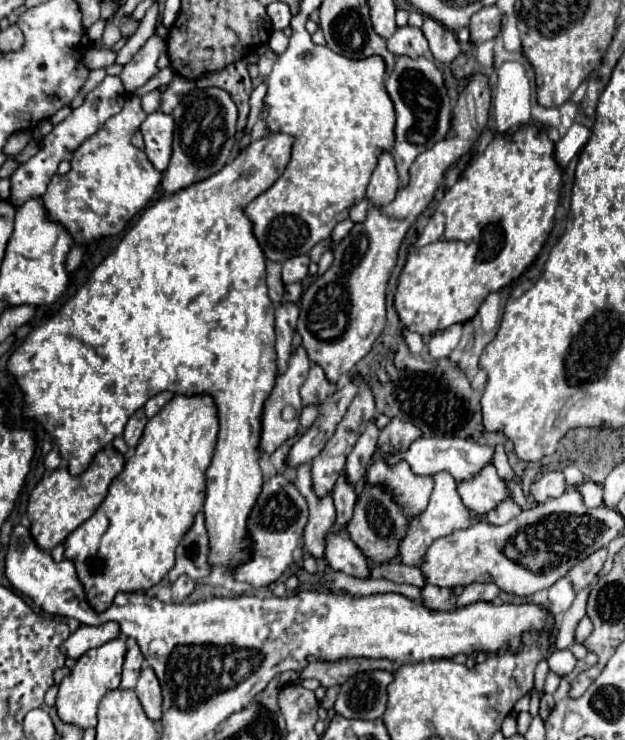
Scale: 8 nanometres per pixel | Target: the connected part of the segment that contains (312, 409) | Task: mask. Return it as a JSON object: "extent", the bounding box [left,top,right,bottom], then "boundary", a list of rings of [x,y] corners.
{"extent":[299,405,319,429],"boundary":[[[309,405],[309,407],[305,407],[305,409],[301,411],[301,415],[299,415],[299,423],[301,423],[301,427],[303,427],[303,429],[309,429],[309,427],[313,425],[313,421],[315,421],[317,415],[319,415],[319,407],[317,407],[317,405]]]}

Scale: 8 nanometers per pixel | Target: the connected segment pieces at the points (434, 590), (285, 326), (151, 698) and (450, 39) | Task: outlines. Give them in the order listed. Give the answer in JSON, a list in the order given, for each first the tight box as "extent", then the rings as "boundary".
[{"extent":[423,585,463,611],"boundary":[[[435,585],[423,587],[423,605],[427,609],[439,609],[439,611],[449,611],[455,609],[457,595],[463,591],[463,587],[453,587],[453,589],[441,589]]]},{"extent":[275,303,299,373],"boundary":[[[281,303],[275,307],[275,351],[277,351],[277,367],[279,373],[287,369],[287,359],[291,355],[291,337],[295,331],[295,323],[299,317],[299,307],[295,303]]]},{"extent":[135,667,161,723],"boundary":[[[151,667],[141,669],[135,693],[137,693],[147,717],[157,723],[161,719],[161,687],[159,687],[159,681]]]},{"extent":[421,17,459,63],"boundary":[[[425,17],[425,23],[421,25],[421,31],[425,39],[429,41],[429,49],[435,57],[435,61],[451,63],[459,55],[459,41],[451,29],[441,25],[439,21]]]}]

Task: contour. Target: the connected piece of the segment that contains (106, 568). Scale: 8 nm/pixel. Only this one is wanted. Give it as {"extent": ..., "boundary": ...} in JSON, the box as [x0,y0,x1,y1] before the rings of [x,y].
{"extent":[65,393,219,611],"boundary":[[[207,393],[175,395],[155,417],[149,419],[135,455],[125,463],[121,475],[111,483],[97,511],[65,539],[65,557],[73,561],[87,601],[95,611],[105,611],[119,591],[149,589],[175,565],[175,547],[193,525],[205,499],[205,469],[211,463],[219,433],[215,399]]]}

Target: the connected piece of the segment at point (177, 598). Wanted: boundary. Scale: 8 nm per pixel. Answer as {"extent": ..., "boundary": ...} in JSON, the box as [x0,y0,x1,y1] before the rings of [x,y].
{"extent":[171,575,195,603],"boundary":[[[181,575],[173,585],[171,585],[171,591],[173,591],[173,601],[175,603],[181,603],[185,601],[185,597],[189,597],[189,593],[193,591],[195,587],[195,581],[187,575]]]}

